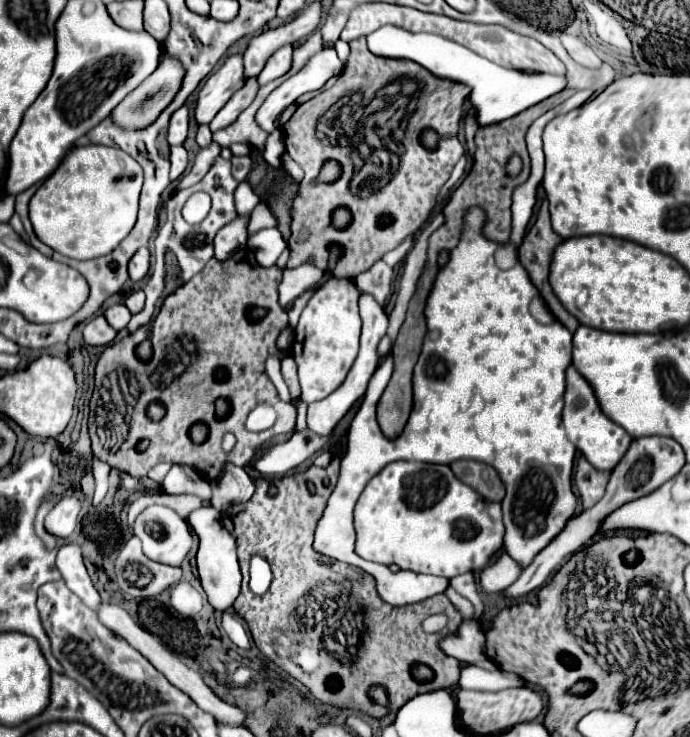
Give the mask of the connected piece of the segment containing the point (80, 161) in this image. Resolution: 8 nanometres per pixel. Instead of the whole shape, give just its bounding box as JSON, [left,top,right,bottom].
[30,145,142,259]

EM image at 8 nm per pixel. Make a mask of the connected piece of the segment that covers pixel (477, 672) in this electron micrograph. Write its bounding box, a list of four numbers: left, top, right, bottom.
[460,665,524,691]

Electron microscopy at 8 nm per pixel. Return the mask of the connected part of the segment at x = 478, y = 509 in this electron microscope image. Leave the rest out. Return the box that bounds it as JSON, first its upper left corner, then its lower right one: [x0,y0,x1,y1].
[354,461,504,579]

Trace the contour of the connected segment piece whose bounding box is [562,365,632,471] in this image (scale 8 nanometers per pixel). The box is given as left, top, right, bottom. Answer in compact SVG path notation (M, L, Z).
M572 365L566 371L566 395L564 395L562 423L564 423L564 429L568 433L568 439L576 445L578 451L584 453L584 457L590 461L590 465L594 465L594 469L612 471L632 443L632 437L620 425L614 425L600 411L600 405L594 397L592 387L584 381L584 377Z

